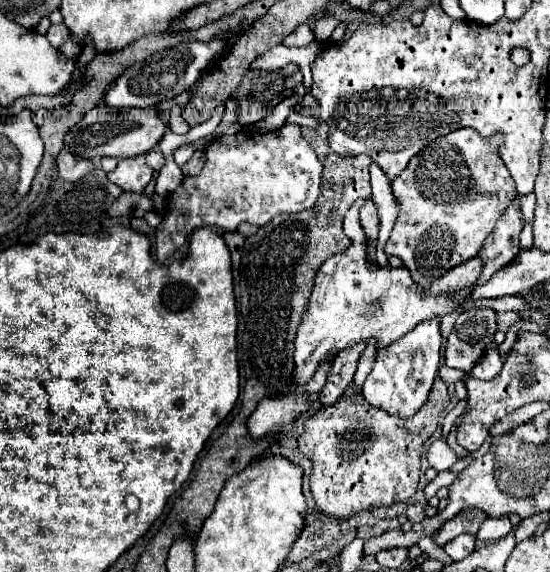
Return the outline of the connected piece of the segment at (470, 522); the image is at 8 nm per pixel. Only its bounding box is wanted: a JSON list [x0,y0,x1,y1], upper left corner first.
[434,509,488,547]

